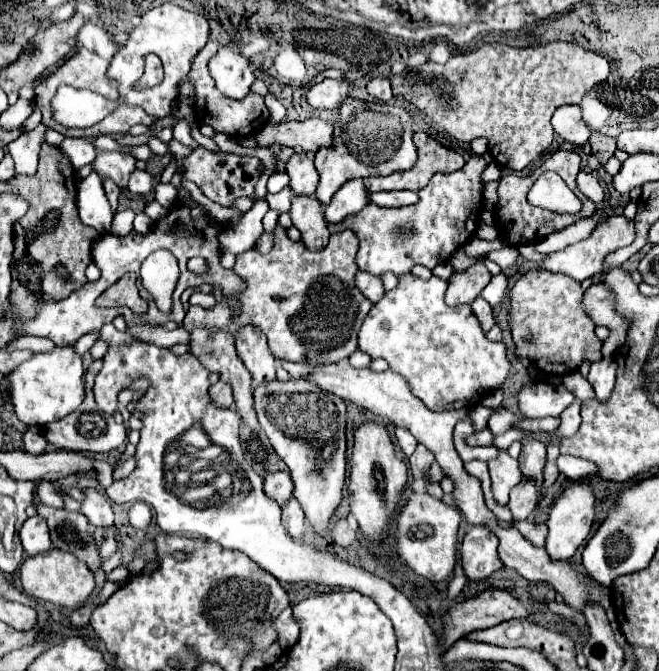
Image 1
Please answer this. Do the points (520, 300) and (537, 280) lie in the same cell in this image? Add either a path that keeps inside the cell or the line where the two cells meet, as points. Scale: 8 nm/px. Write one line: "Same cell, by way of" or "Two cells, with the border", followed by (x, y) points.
Same cell, by way of (522, 297)

